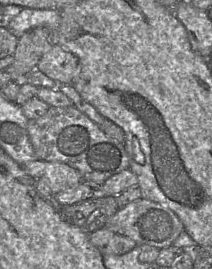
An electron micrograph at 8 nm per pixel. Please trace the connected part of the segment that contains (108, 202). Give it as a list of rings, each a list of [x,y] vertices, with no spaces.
[[[103,196],[62,207],[62,217],[67,223],[92,233],[103,228],[118,210],[116,196]]]

